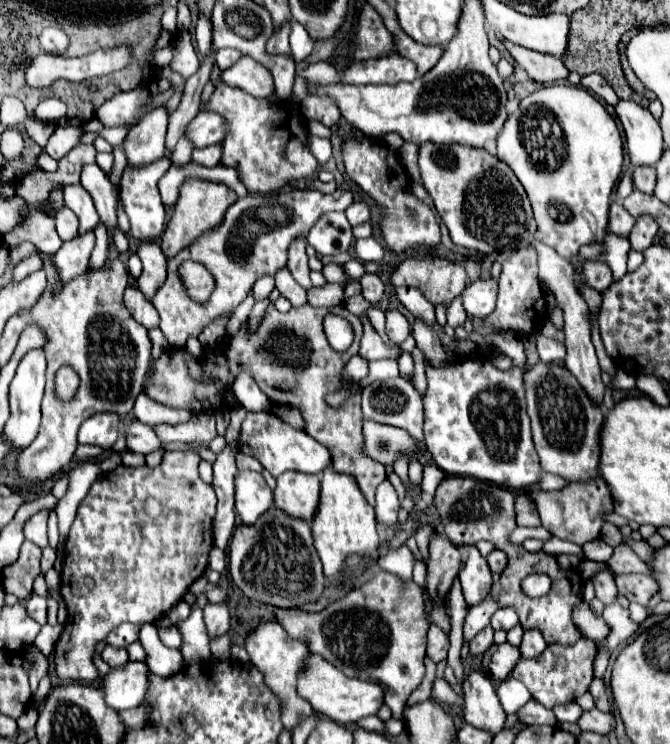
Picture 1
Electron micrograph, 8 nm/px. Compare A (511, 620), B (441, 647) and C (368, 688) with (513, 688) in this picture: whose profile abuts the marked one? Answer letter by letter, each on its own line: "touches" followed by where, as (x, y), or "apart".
A: apart
B: apart
C: apart

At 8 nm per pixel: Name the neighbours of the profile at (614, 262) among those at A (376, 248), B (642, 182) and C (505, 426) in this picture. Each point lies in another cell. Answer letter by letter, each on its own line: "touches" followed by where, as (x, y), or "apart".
A: apart
B: apart
C: apart

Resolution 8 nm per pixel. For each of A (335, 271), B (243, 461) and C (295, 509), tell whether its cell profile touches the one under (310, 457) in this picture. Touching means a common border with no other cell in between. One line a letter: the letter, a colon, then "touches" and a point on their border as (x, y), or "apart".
A: apart
B: touches (253, 457)
C: touches (297, 471)

